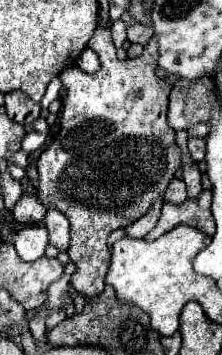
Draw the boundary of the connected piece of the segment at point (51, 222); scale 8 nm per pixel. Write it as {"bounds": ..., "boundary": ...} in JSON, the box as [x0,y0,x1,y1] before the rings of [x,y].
{"bounds":[44,209,70,251],"boundary":[[[48,209],[46,217],[44,217],[44,225],[48,227],[50,243],[56,245],[60,251],[68,249],[68,245],[70,245],[70,225],[68,225],[68,219],[64,217],[64,213],[60,213],[58,209]]]}

